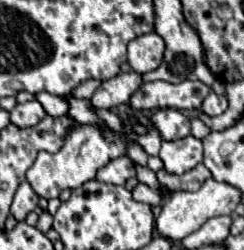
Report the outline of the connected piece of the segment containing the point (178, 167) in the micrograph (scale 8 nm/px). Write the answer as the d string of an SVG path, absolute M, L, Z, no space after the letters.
M187 136L185 140L163 142L159 158L163 160L163 168L169 174L183 174L203 162L201 140L197 140L195 136Z

